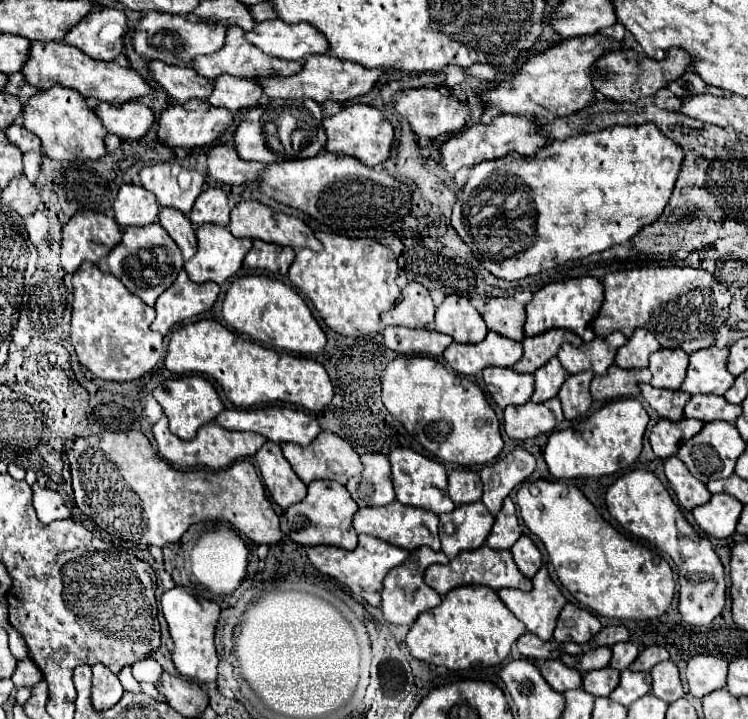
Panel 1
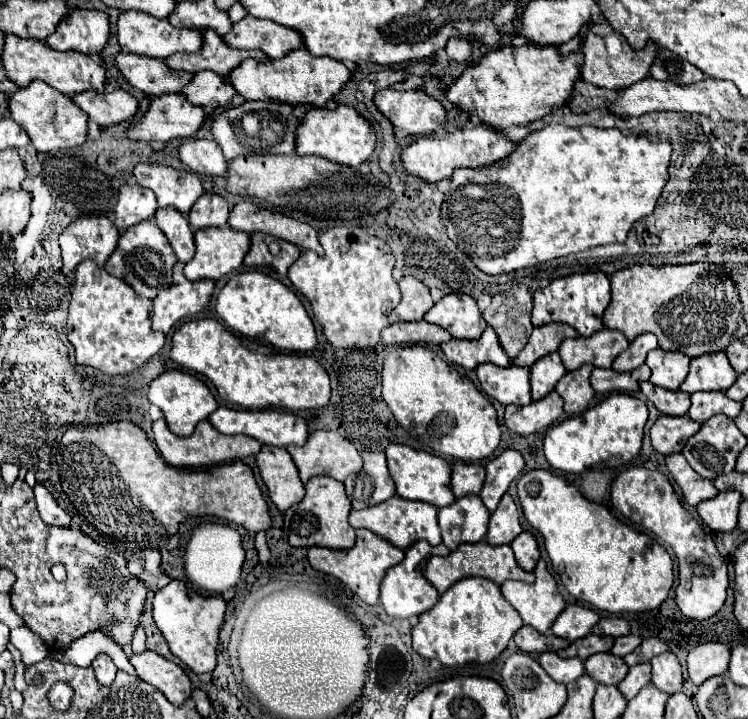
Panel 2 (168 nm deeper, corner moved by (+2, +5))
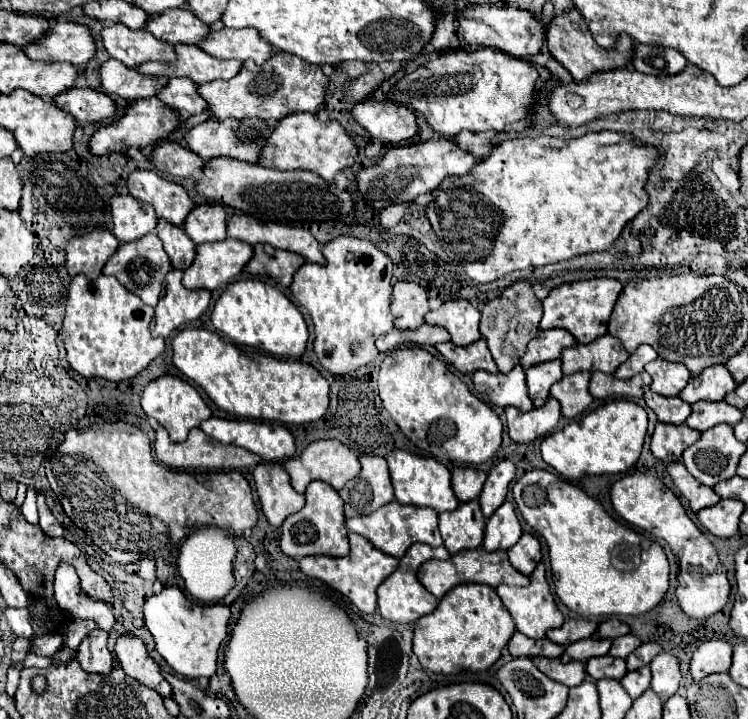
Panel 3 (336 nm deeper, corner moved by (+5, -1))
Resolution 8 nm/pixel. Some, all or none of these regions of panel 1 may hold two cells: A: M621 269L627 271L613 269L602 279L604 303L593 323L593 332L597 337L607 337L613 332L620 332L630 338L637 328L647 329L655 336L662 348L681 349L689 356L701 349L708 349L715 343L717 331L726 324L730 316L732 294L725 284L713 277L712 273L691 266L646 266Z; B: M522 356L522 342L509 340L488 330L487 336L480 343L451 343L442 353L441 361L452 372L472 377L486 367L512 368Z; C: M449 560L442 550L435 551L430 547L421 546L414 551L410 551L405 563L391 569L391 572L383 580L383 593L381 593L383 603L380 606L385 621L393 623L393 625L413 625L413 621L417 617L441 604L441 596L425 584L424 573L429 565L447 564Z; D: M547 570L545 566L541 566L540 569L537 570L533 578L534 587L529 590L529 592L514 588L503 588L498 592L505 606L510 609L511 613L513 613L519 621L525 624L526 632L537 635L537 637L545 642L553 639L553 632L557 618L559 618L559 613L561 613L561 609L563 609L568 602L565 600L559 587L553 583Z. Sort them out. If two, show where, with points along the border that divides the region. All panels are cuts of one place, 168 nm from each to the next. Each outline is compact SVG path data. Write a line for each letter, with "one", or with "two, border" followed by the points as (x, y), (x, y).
A: one
B: one
C: one
D: one

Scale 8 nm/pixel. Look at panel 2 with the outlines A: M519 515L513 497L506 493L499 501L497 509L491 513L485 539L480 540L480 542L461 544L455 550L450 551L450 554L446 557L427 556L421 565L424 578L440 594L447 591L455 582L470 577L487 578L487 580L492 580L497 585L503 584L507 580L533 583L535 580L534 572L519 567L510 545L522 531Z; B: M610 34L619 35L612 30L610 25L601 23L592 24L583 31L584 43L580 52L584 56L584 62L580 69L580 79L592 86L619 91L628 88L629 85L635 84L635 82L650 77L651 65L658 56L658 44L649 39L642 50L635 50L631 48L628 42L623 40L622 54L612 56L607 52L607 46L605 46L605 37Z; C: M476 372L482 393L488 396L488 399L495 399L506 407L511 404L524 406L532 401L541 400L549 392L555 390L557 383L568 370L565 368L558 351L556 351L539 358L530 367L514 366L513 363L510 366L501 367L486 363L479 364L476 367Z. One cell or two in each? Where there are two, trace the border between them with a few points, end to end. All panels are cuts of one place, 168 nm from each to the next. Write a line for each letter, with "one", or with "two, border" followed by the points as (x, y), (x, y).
A: two, border (484, 540), (493, 545), (509, 545)
B: one
C: two, border (530, 367), (529, 391), (532, 400)

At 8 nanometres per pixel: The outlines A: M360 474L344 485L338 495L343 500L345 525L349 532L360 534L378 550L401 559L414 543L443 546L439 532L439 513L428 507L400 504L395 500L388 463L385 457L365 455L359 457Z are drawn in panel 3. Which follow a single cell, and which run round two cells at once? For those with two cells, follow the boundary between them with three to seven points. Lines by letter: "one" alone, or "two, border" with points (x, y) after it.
A: two, border (394, 500), (367, 514), (360, 514), (345, 519)

